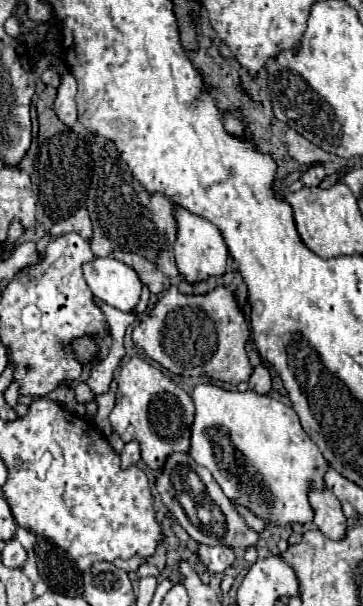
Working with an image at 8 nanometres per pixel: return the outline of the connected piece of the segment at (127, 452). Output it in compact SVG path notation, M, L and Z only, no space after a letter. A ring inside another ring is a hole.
M130 441L124 445L124 449L120 451L120 459L122 459L122 467L130 467L136 465L140 461L140 445L136 441Z

